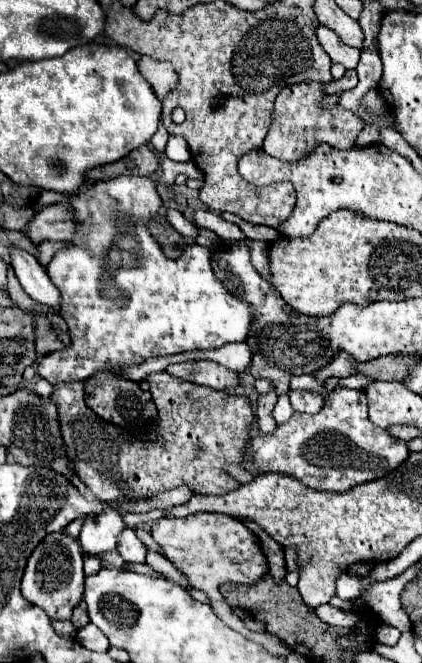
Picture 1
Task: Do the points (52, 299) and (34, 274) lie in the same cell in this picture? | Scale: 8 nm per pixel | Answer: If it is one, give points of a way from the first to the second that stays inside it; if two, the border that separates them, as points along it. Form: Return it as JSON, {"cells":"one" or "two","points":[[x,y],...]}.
{"cells":"one","points":[[50,296]]}

